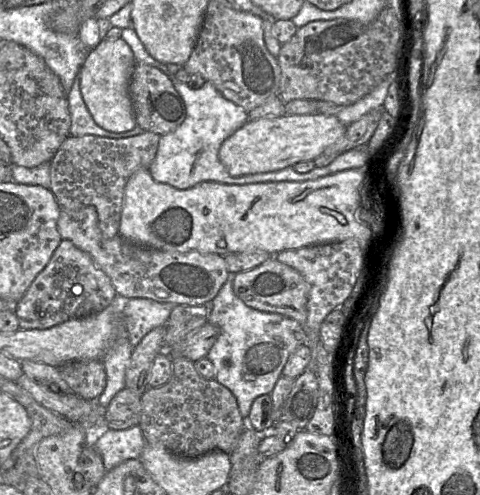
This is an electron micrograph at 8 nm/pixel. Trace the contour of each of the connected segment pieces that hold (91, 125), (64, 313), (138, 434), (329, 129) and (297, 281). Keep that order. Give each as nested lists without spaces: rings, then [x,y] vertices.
[[[80,72],[75,78],[70,91],[67,93],[68,109],[71,118],[70,136],[82,137],[93,135],[110,138],[112,132],[106,131],[96,125],[92,119],[80,92]]]
[[[62,239],[46,267],[36,276],[24,296],[18,301],[14,313],[18,317],[21,330],[48,329],[70,319],[101,312],[116,297],[117,293],[110,278],[95,264],[91,256],[79,250],[71,241]]]
[[[139,425],[124,430],[105,428],[94,448],[100,453],[106,471],[129,459],[141,459],[146,440]]]
[[[312,113],[278,118],[248,120],[221,144],[219,160],[233,177],[278,171],[295,164],[314,160],[342,138],[346,127],[336,115]]]
[[[270,256],[261,265],[235,274],[232,283],[235,295],[248,307],[261,312],[278,313],[294,319],[301,324],[305,331],[310,285],[294,268]]]

